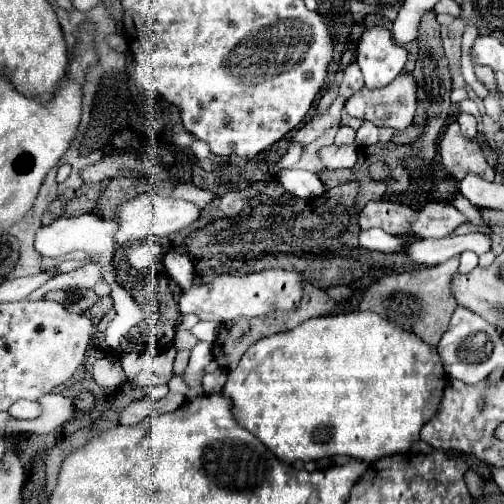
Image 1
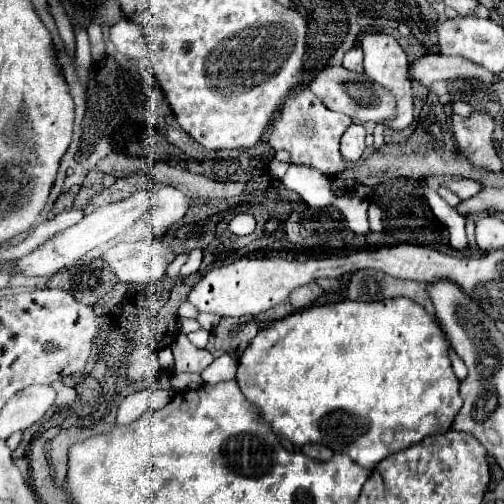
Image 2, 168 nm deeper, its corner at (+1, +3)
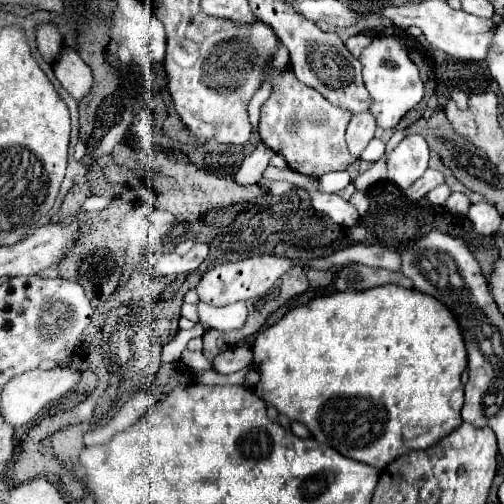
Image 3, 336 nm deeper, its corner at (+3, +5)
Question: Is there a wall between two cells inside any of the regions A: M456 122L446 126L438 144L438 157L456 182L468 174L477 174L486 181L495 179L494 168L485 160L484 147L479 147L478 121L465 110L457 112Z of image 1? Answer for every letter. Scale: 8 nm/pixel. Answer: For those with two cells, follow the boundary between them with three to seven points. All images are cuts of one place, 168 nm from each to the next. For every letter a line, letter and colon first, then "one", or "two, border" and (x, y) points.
A: two, border (456, 121), (459, 131), (464, 136), (476, 139)

